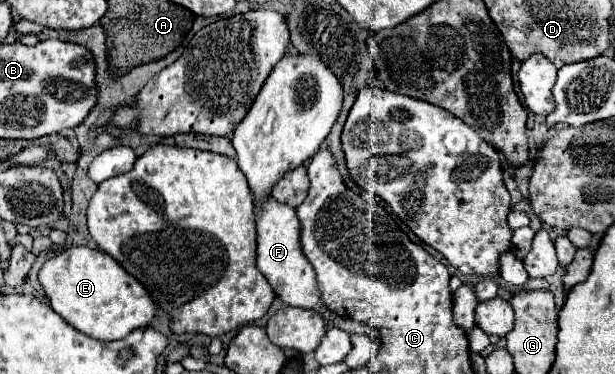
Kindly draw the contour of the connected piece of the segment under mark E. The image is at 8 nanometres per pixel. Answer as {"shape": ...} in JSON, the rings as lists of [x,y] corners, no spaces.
{"shape":[[[70,247],[60,255],[48,259],[38,271],[38,279],[44,287],[50,307],[66,323],[92,339],[122,339],[130,331],[146,327],[156,313],[148,291],[144,291],[144,287],[104,251]]]}

